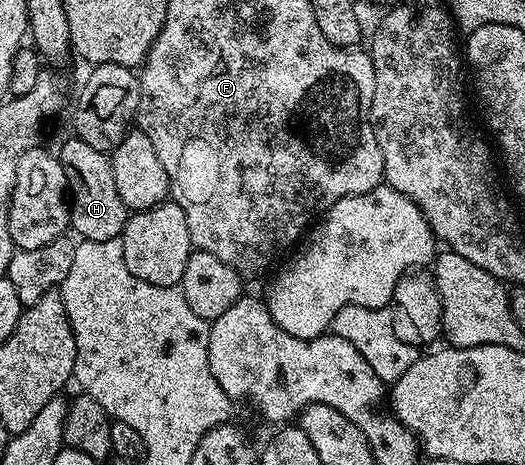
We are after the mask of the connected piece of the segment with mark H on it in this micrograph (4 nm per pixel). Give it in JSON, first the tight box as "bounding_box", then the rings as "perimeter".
{"bounding_box":[58,135,130,241],"perimeter":[[[69,135],[61,143],[58,156],[68,180],[71,232],[76,232],[77,238],[85,241],[105,241],[120,237],[130,213],[124,208],[122,195],[118,195],[111,156],[102,151],[94,151],[90,143],[82,143],[82,139],[75,135]]]}

